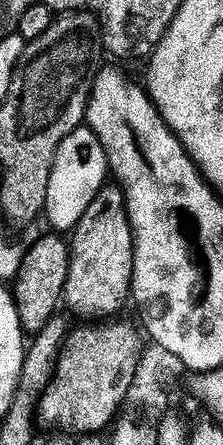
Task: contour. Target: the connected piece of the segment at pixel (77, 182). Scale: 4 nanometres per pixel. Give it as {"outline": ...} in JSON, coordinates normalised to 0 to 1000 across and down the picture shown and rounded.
{"outline":[[[386,283],[336,285],[283,308],[260,328],[233,400],[215,409],[202,483],[224,483],[233,501],[300,517],[327,515],[430,445],[430,436],[480,411],[475,387],[484,396],[475,335],[430,319],[426,299]]]}

